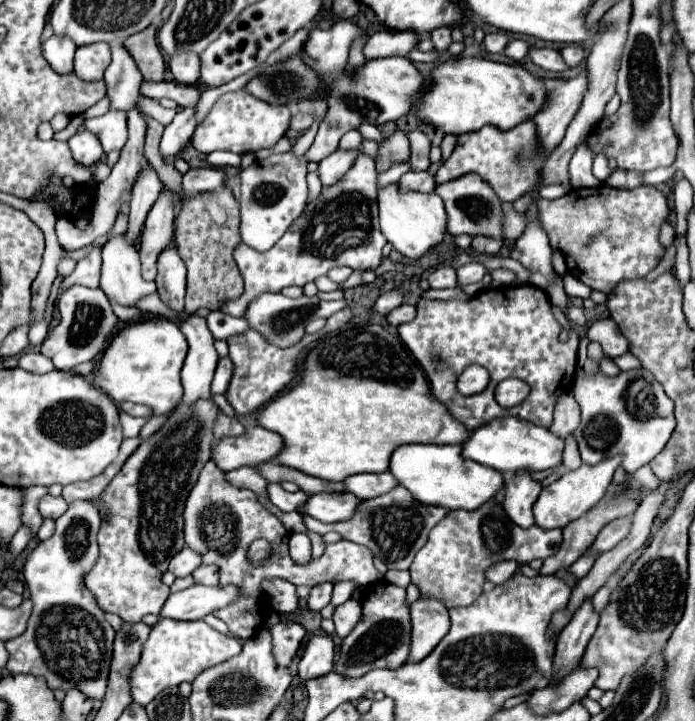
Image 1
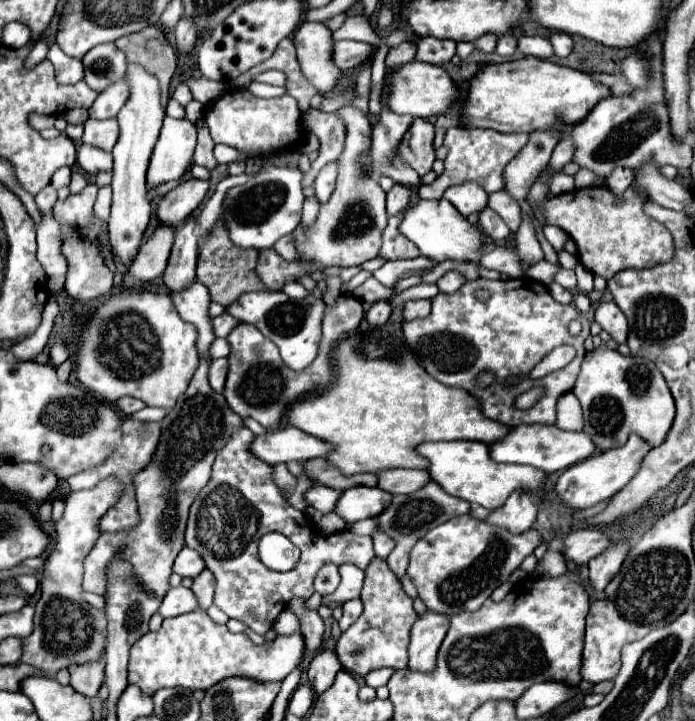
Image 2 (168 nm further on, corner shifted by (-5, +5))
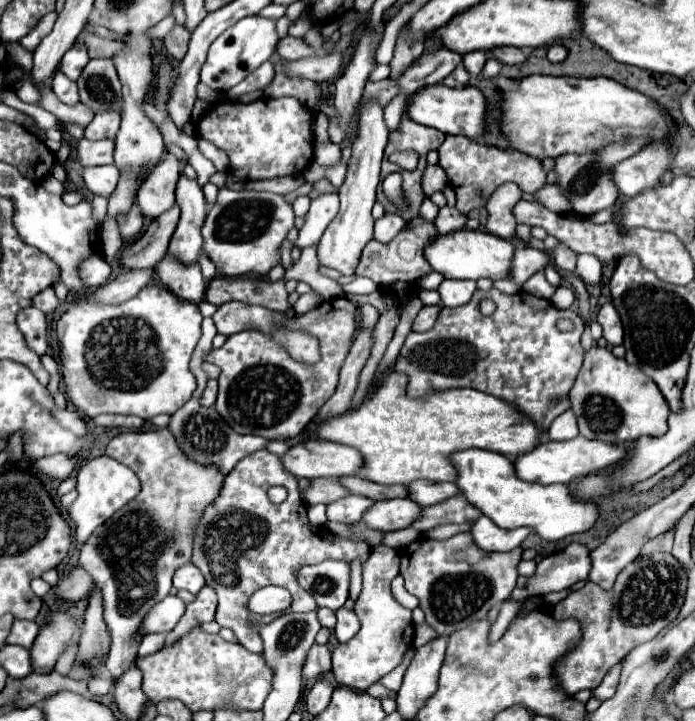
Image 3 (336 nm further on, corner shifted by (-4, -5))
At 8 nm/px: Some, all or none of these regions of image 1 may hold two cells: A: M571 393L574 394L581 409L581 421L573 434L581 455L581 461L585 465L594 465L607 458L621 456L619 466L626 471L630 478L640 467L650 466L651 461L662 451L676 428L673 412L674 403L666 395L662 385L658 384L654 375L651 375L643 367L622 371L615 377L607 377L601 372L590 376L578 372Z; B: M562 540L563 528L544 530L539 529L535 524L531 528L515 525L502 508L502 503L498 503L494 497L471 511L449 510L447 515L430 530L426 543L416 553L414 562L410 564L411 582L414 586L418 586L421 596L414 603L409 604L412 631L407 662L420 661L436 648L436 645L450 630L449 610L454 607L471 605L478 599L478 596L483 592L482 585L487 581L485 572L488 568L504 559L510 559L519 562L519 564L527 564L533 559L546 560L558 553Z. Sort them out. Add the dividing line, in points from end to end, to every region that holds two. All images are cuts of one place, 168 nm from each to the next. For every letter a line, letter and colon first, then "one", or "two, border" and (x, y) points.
A: one
B: two, border (421, 596), (431, 595), (439, 598), (448, 610)

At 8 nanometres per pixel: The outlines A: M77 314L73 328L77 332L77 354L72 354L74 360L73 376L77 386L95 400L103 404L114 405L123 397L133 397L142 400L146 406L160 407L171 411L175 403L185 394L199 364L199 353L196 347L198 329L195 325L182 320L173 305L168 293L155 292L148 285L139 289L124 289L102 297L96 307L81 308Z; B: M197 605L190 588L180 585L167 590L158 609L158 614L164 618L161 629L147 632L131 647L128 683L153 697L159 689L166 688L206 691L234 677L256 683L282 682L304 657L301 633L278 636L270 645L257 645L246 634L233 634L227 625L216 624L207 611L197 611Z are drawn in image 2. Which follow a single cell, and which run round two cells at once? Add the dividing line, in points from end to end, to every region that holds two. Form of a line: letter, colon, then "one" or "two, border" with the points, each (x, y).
A: one
B: two, border (196, 609), (180, 614), (164, 619)

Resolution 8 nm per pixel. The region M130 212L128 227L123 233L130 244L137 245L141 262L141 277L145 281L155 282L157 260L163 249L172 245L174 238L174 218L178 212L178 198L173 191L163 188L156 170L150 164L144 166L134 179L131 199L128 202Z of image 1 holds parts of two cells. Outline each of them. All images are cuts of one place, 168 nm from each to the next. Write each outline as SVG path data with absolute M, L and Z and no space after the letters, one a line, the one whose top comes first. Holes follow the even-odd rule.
M150 164L145 165L134 179L131 199L128 202L130 204L130 212L127 215L128 227L123 235L130 244L138 245L145 219L158 199L161 189L163 184L160 182L158 173Z
M161 189L144 222L137 245L141 262L141 277L155 282L157 260L163 249L172 245L174 218L178 212L178 198L173 191Z

